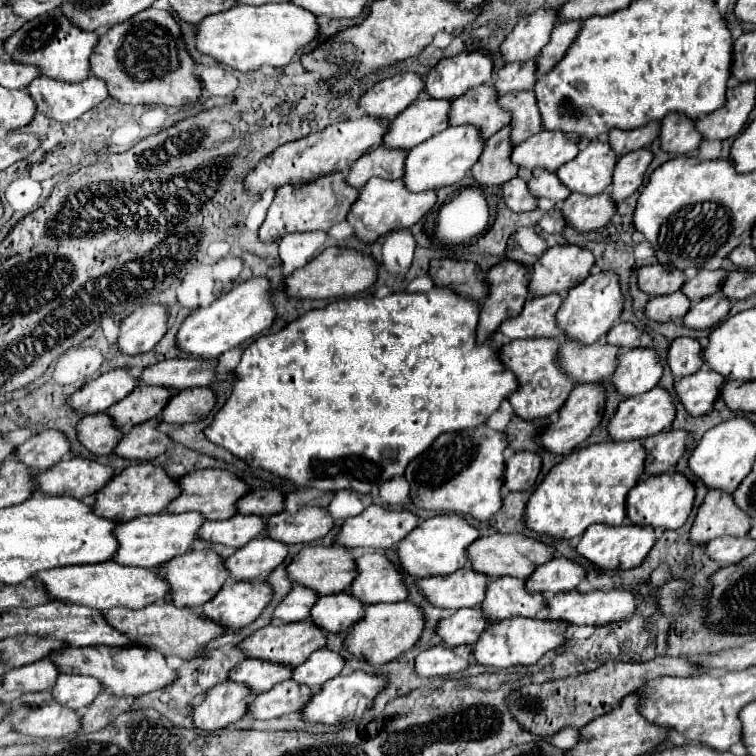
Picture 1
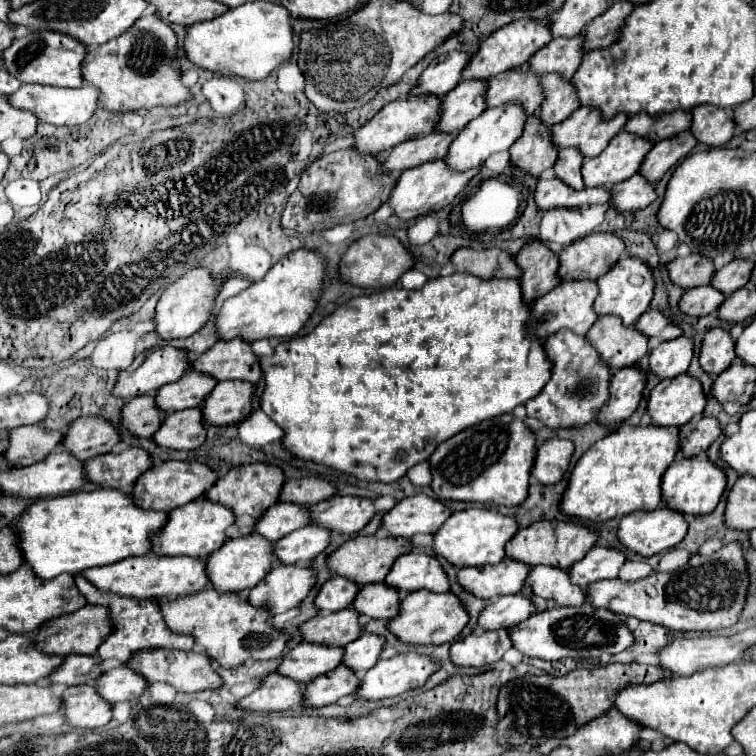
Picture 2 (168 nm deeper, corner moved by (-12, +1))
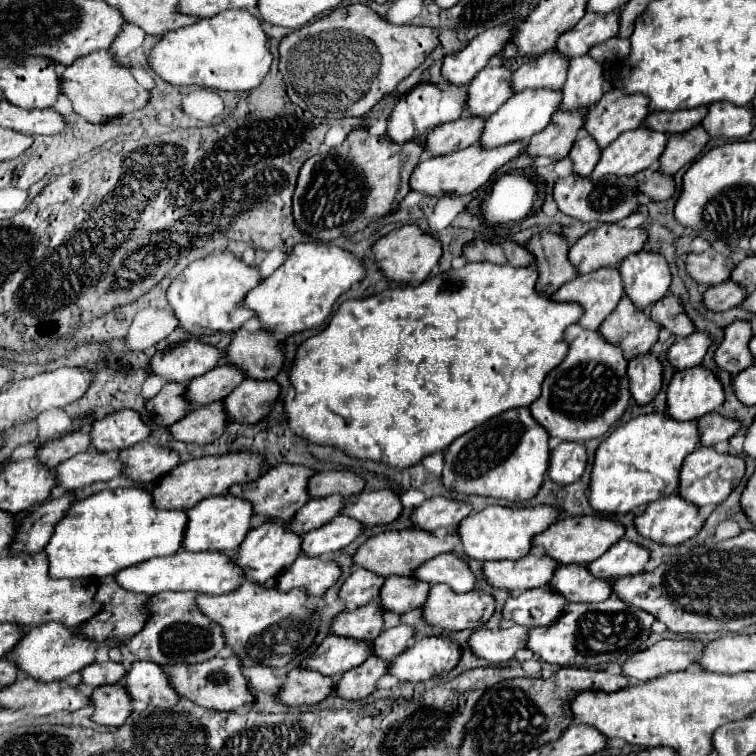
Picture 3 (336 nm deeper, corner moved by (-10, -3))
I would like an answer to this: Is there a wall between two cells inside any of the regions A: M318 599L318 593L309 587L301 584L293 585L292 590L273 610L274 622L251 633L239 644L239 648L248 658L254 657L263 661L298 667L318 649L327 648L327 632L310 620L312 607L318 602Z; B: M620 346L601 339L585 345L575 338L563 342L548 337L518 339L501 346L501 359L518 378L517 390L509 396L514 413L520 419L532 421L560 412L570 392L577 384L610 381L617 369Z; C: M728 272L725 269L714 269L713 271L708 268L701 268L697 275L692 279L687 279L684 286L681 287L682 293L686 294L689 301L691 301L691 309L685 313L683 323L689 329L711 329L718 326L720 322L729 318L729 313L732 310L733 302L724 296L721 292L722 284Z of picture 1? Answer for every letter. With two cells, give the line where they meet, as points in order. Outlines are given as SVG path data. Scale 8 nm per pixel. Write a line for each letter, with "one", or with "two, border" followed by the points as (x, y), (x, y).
A: two, border (309, 619), (294, 622), (274, 621)
B: two, border (561, 342), (557, 350), (556, 363), (577, 383)
C: two, border (720, 291), (718, 290), (691, 304)

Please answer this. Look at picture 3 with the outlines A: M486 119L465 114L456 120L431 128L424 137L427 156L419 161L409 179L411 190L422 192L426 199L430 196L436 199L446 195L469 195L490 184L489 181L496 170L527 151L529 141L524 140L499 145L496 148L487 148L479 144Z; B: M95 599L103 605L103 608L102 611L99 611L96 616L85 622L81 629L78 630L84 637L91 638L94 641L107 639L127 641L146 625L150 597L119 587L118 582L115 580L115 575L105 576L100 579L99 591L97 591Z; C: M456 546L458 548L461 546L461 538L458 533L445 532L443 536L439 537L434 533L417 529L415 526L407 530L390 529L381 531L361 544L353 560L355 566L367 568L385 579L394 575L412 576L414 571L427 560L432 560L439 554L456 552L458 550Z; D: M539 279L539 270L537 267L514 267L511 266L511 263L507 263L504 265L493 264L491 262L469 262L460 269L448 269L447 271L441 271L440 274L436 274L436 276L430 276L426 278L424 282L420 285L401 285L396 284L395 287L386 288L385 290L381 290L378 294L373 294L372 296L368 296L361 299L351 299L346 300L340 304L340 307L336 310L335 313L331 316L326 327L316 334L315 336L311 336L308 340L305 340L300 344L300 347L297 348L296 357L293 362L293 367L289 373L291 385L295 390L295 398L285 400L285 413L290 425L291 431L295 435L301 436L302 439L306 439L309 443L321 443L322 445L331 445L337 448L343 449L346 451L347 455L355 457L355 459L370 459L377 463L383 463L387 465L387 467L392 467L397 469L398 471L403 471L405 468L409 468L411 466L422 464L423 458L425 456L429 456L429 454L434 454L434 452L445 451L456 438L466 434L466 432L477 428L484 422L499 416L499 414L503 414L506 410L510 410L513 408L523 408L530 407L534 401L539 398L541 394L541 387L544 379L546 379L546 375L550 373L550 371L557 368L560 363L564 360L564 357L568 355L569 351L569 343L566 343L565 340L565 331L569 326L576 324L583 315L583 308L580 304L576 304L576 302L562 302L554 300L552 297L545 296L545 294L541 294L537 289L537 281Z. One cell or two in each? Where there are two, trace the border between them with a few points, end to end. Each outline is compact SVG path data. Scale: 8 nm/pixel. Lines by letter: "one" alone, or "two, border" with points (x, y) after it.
A: two, border (478, 144), (474, 143), (460, 150), (441, 155), (427, 156)
B: one
C: one
D: one

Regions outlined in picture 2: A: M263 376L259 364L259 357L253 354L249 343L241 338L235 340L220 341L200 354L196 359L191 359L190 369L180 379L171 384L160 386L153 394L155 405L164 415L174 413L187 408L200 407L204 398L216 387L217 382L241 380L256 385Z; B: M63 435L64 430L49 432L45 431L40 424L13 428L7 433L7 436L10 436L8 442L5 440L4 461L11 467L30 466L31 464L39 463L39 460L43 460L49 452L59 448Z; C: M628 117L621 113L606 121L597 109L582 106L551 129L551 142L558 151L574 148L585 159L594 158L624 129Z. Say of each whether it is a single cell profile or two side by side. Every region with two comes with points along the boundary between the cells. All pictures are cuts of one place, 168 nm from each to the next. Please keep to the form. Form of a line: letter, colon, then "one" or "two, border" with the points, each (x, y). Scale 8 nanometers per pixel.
A: two, border (189, 371), (199, 371), (217, 381)
B: one
C: one

